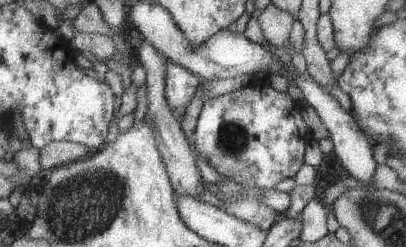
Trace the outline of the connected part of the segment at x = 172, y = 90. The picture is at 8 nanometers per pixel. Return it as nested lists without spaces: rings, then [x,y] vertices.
[[[169,62],[166,67],[166,96],[175,113],[181,117],[205,80],[182,65]]]

